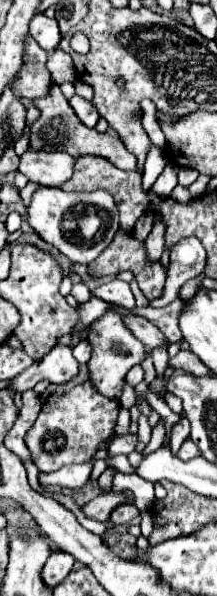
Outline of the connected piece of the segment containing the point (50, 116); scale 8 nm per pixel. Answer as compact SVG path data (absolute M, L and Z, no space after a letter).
M51 83L49 93L45 97L33 99L33 103L41 111L41 117L31 125L31 149L65 151L65 153L69 153L73 157L79 157L79 155L103 155L105 159L111 159L111 163L117 163L119 169L137 171L137 157L123 147L123 141L119 137L109 135L109 133L99 133L97 129L89 129L89 127L83 127L83 123L79 123L79 117L73 115L71 105L63 97L57 83Z

